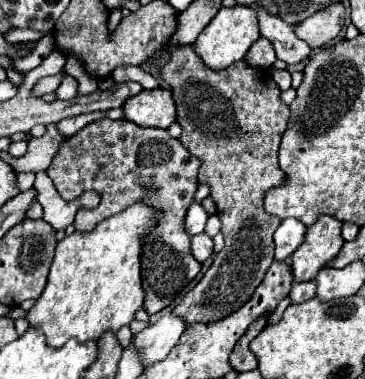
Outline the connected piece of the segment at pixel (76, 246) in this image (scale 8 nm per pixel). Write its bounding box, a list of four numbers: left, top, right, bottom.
[26,203,156,349]

